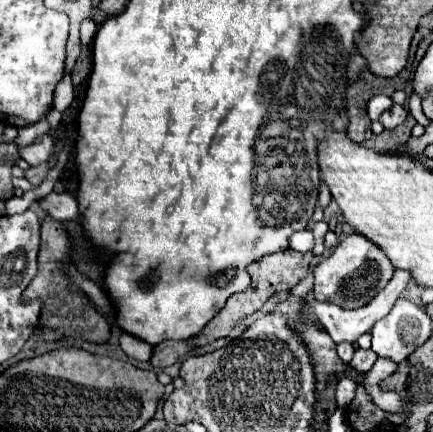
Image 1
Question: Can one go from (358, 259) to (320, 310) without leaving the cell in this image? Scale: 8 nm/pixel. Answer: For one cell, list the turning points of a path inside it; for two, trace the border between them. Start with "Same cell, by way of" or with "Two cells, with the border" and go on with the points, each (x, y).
Two cells, with the border (312, 297), (316, 298), (318, 301), (327, 301), (336, 304), (337, 306), (343, 307), (344, 309), (356, 309)

